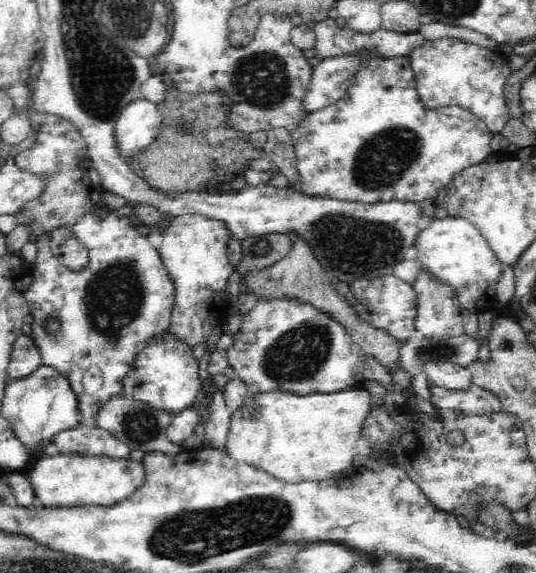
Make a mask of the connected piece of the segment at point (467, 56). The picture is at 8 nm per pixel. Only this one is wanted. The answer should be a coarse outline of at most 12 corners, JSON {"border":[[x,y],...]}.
{"border":[[458,37],[408,54],[421,98],[458,104],[492,133],[509,116],[509,54]]}

